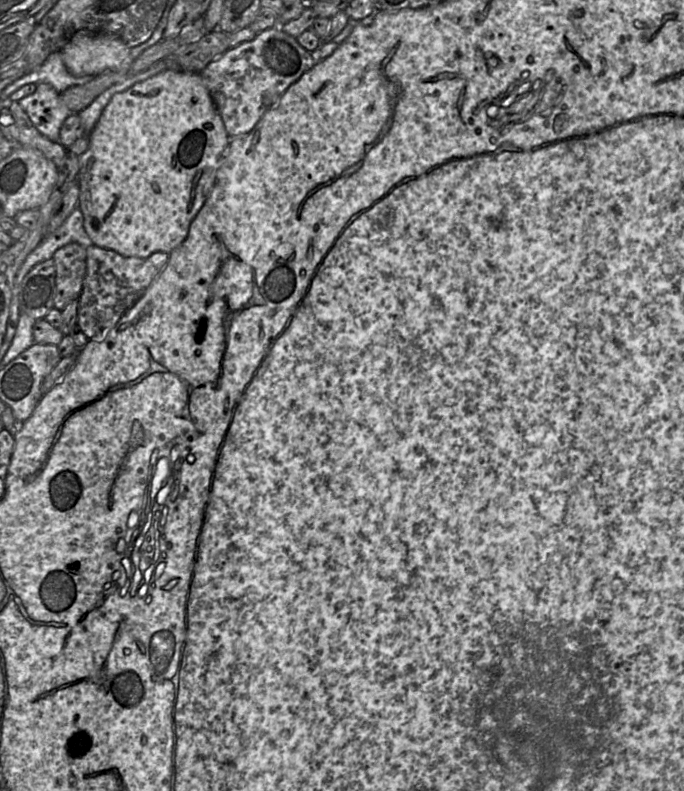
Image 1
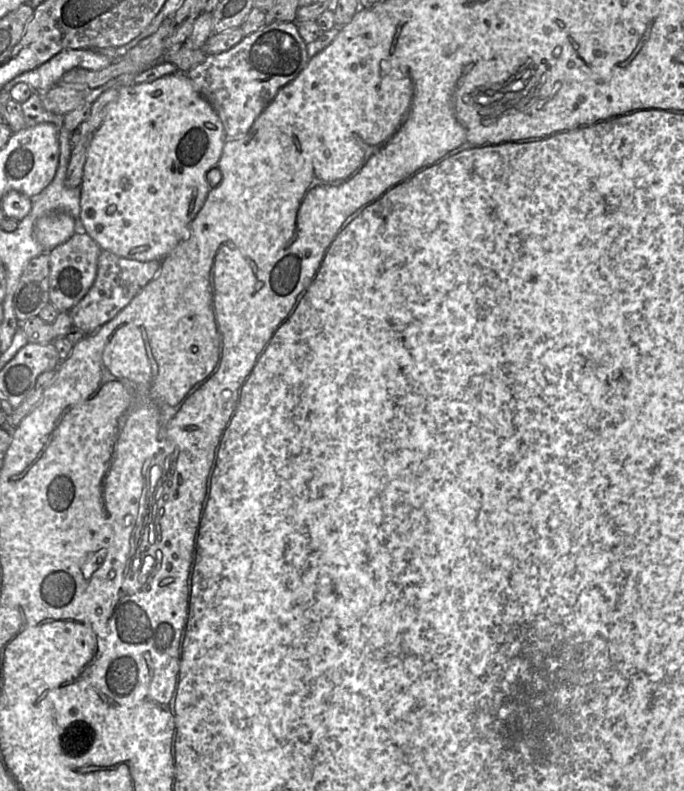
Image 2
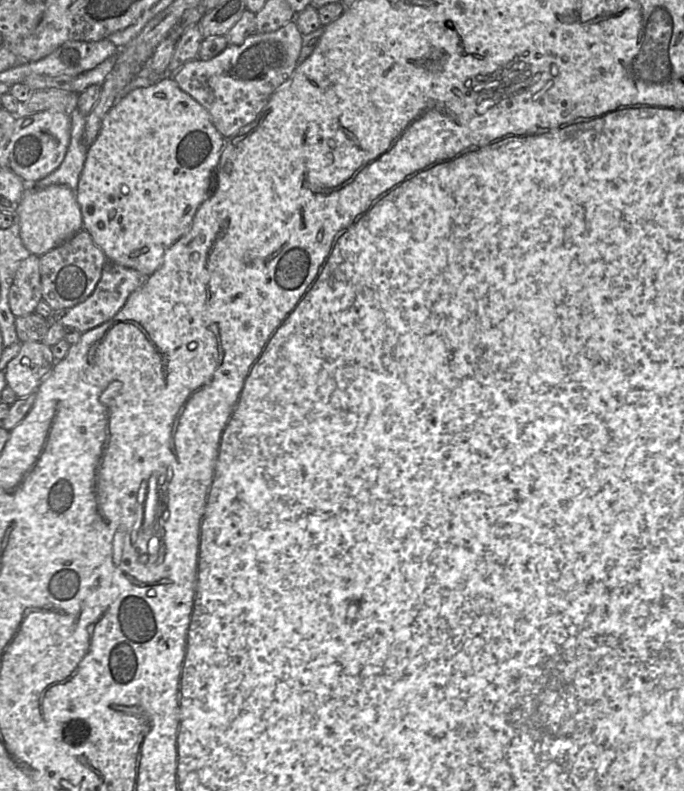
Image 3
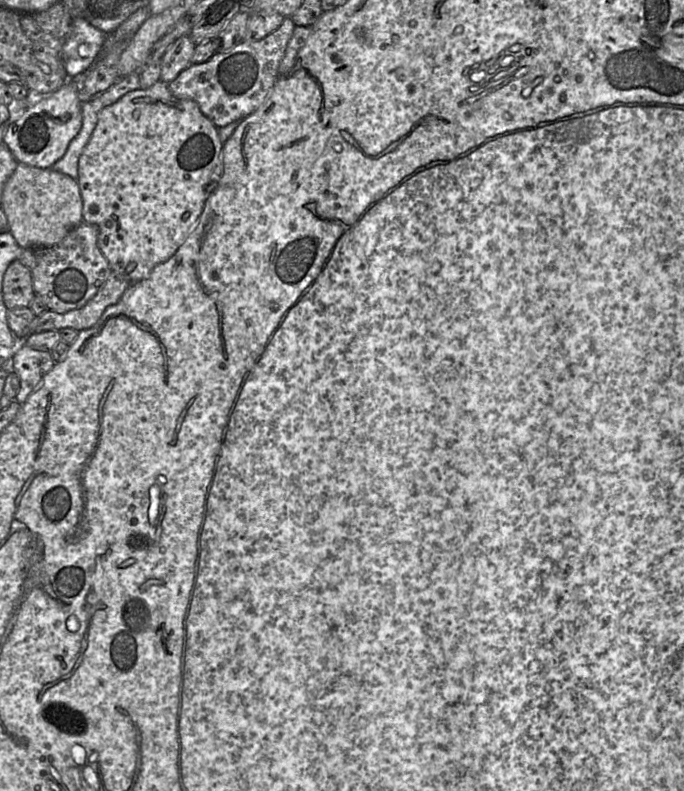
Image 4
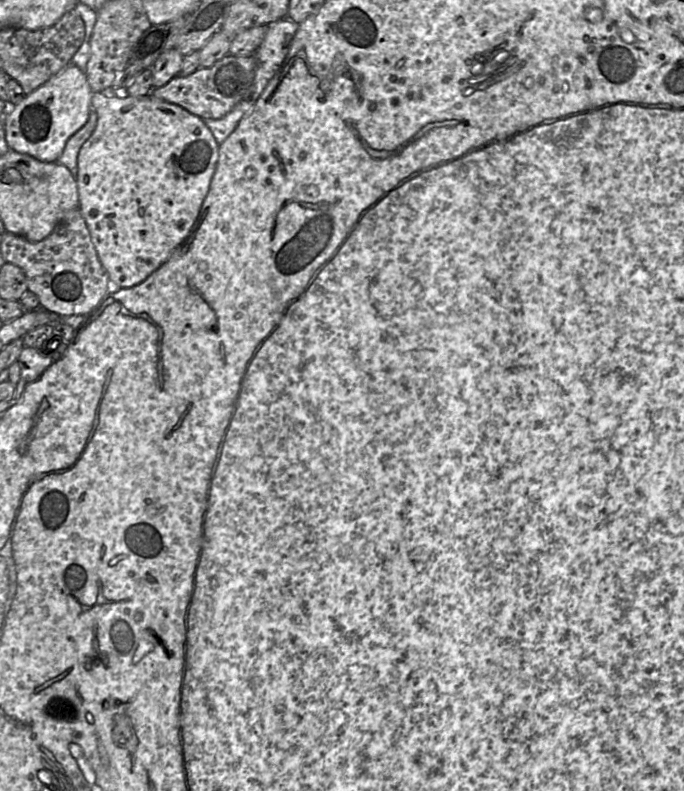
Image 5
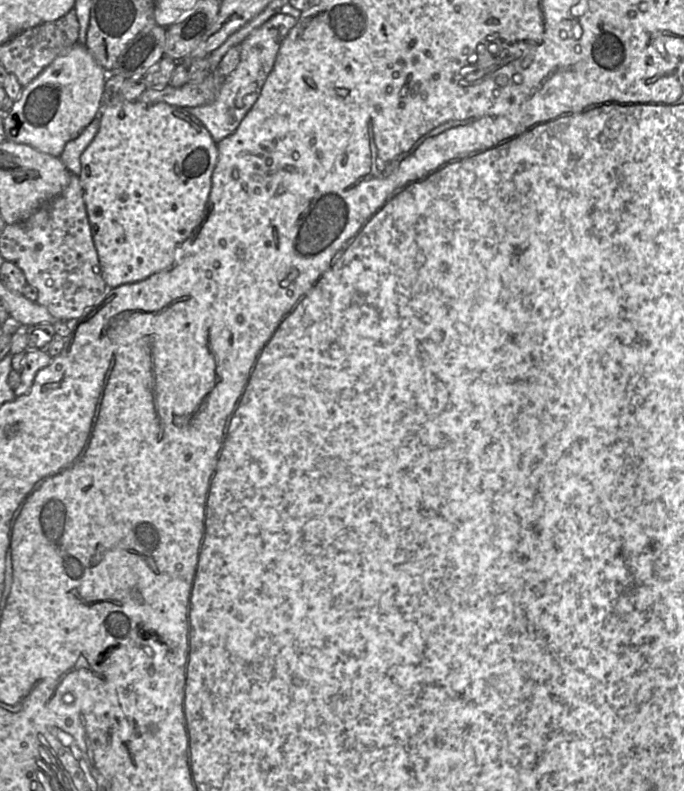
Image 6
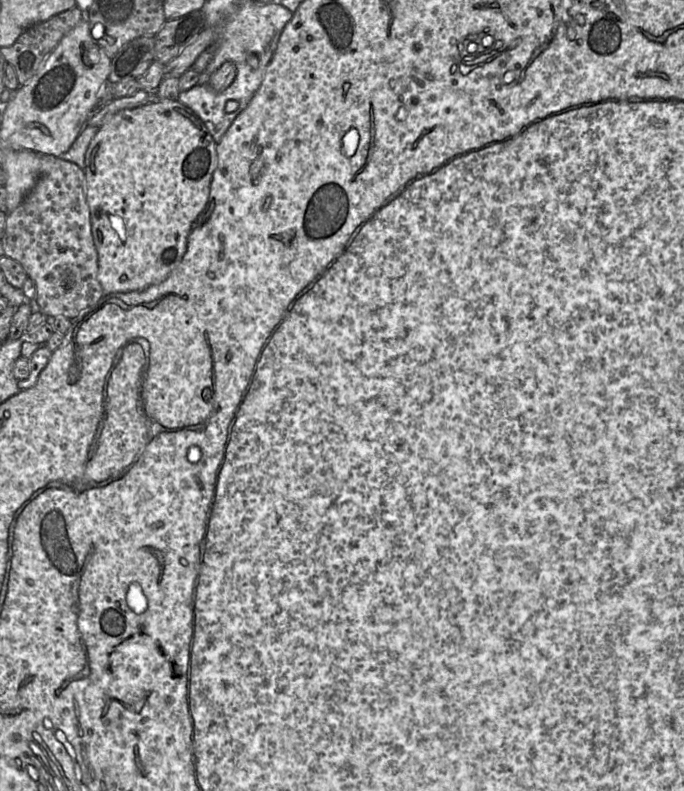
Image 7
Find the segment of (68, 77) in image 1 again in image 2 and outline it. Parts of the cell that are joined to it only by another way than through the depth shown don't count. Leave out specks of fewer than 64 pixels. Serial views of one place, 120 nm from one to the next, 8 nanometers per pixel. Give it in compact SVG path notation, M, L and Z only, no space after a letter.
M64 49L39 67L15 77L3 89L10 92L15 85L26 83L34 91L46 92L57 85L66 72L74 68L100 71L111 64L108 57L96 50Z

